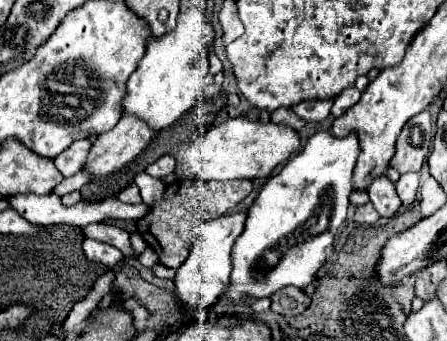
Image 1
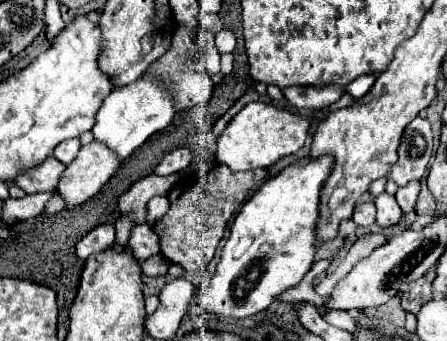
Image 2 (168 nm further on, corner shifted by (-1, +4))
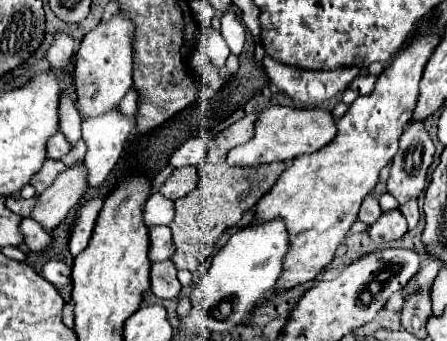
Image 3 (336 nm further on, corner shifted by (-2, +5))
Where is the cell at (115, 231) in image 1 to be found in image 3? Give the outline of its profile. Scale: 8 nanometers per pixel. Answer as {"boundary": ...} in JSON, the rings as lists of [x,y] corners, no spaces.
{"boundary":[[[150,227],[148,235],[150,235],[150,249],[148,249],[150,261],[154,263],[154,261],[170,259],[174,253],[170,227]]]}

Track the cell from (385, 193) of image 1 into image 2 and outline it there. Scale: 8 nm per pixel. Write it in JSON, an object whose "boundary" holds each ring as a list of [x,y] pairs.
{"boundary":[[[383,192],[375,198],[375,206],[377,206],[377,224],[387,228],[387,226],[395,226],[401,222],[403,212],[395,200],[395,196]]]}

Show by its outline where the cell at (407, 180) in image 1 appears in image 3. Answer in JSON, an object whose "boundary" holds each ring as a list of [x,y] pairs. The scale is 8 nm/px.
{"boundary":[[[410,199],[410,201],[406,201],[404,205],[400,205],[400,211],[402,211],[402,215],[408,219],[408,227],[414,229],[416,223],[418,223],[418,219],[420,219],[420,211],[418,211],[416,199]]]}

